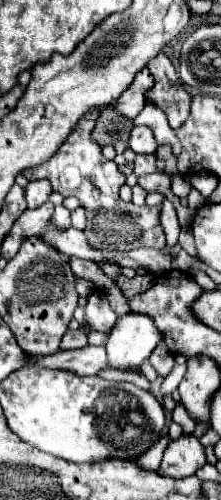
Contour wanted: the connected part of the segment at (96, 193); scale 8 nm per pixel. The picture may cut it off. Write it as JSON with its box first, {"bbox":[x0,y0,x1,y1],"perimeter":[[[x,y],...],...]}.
{"bbox":[22,109,166,251],"perimeter":[[[94,109],[78,121],[78,125],[72,129],[72,133],[66,137],[66,141],[58,147],[58,151],[40,165],[34,165],[30,169],[24,169],[22,173],[34,181],[34,179],[48,179],[52,183],[52,189],[60,195],[68,197],[74,195],[80,199],[82,207],[86,209],[86,235],[102,235],[102,249],[106,251],[132,251],[138,247],[166,247],[166,235],[160,227],[158,213],[160,207],[148,207],[148,205],[134,205],[124,203],[118,197],[120,185],[124,185],[124,175],[118,171],[118,165],[114,161],[108,161],[102,155],[102,147],[92,139],[92,131],[100,119],[100,109]]]}

